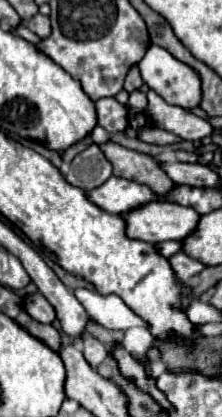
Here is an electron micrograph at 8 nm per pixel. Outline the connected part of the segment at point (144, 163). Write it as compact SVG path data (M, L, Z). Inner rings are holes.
M112 141L100 145L100 149L106 155L106 159L112 163L112 175L148 185L158 195L164 195L174 187L172 179L168 179L168 175L160 169L156 159L150 159L148 155L142 155L138 151L120 147L118 143L112 143Z

